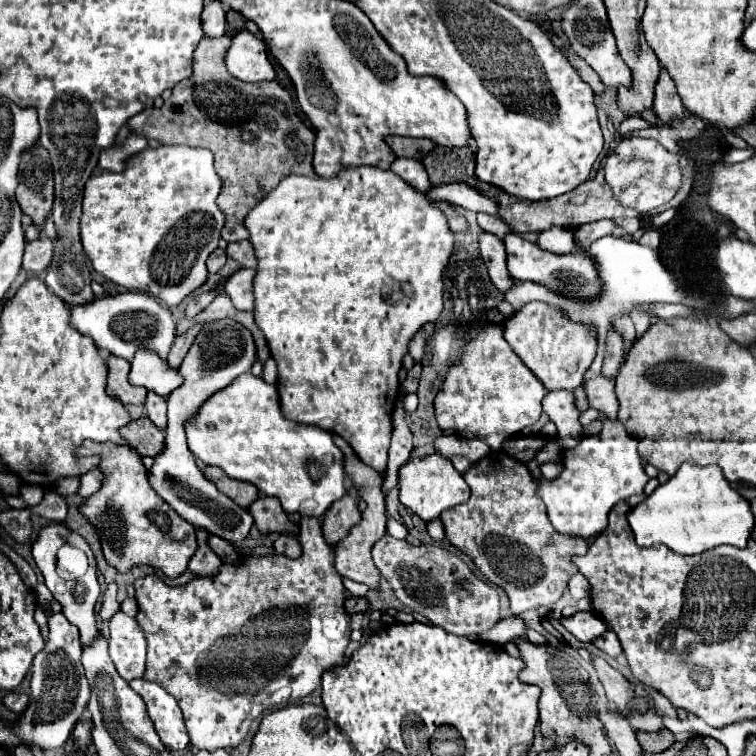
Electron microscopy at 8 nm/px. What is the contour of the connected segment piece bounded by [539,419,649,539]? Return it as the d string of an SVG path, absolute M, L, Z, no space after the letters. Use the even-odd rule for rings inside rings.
M607 419L598 435L583 437L575 449L565 451L563 473L553 483L541 483L539 495L547 505L549 521L559 533L587 539L607 527L607 515L617 501L643 493L647 481L637 439L627 433L621 421Z

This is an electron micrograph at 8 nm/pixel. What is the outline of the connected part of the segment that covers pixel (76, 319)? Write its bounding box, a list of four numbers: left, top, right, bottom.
[67,291,177,361]

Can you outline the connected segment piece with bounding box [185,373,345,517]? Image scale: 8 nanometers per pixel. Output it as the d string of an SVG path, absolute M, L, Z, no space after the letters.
M253 373L239 375L223 391L213 393L197 411L197 415L187 421L187 443L197 459L205 465L221 467L229 477L239 481L249 481L259 487L263 495L273 495L281 501L287 513L301 513L307 517L321 517L333 501L345 495L345 471L343 453L333 443L331 433L321 431L321 427L305 427L305 423L293 423L281 415L279 393L275 385L265 383Z

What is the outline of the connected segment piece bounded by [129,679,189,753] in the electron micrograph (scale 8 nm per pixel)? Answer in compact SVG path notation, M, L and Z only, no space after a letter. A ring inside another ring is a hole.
M133 679L129 683L145 701L147 715L161 739L161 743L177 753L185 751L189 747L189 735L183 723L183 713L175 701L173 695L169 695L159 683L145 681L145 679Z

